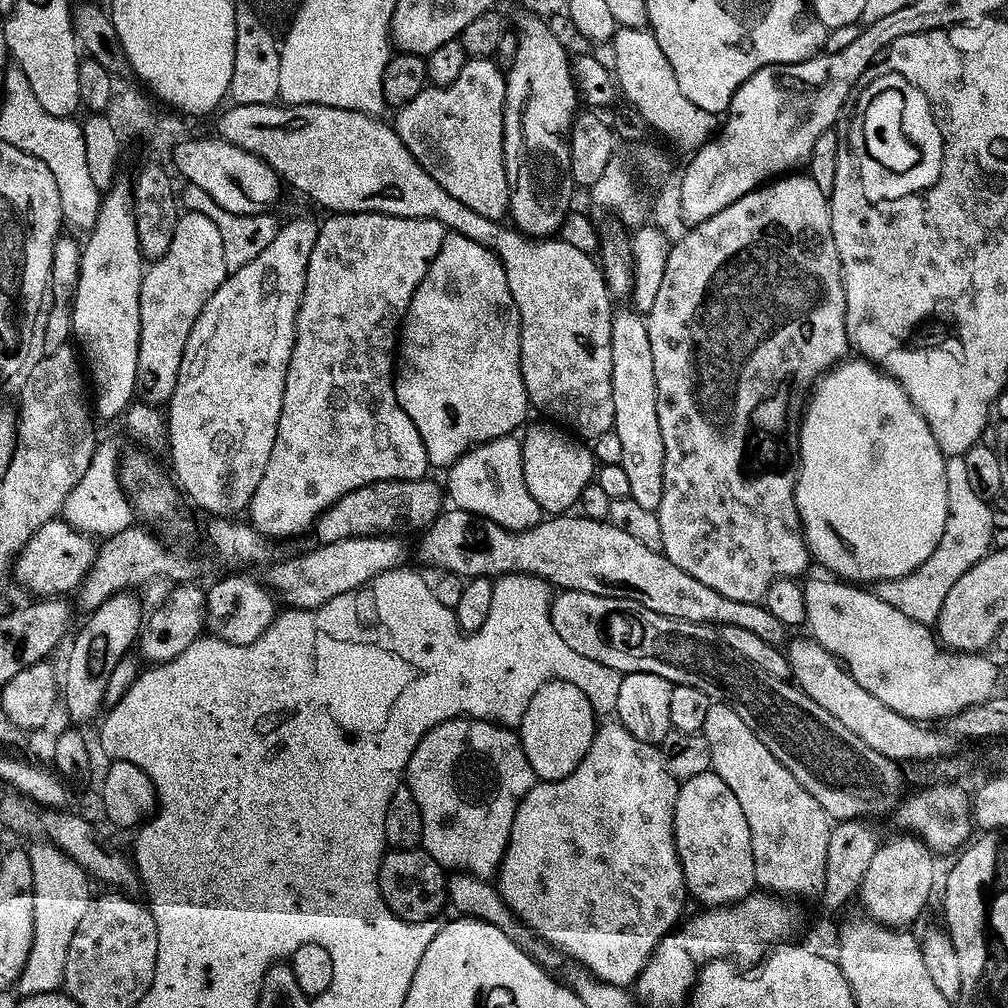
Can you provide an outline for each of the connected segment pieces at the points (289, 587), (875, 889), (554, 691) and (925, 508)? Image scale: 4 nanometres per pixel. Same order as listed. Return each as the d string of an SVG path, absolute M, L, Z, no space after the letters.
M396 534L355 536L338 542L312 546L305 556L296 556L285 564L273 563L267 569L269 570L267 583L281 601L285 600L285 605L294 608L317 608L330 602L330 598L338 598L338 594L363 588L369 580L373 580L386 570L401 567L405 560L404 544L400 538Z
M901 835L901 840L892 840L881 843L880 848L874 854L874 859L870 861L870 870L866 870L866 878L862 882L858 893L858 900L864 903L863 911L871 919L879 924L885 924L887 928L907 929L908 924L912 924L920 916L920 911L928 904L928 899L932 896L932 887L937 887L938 876L936 880L936 864L934 853L923 840L911 835Z
M551 680L530 698L526 714L518 726L518 735L526 758L540 780L566 778L586 758L590 742L598 727L598 714L588 701L588 695L569 680Z
M845 358L835 368L828 369L811 385L810 395L803 409L804 417L798 420L798 471L796 474L796 512L800 515L800 522L804 534L804 541L808 543L808 550L813 561L816 560L824 568L829 568L833 577L845 582L864 582L860 580L897 580L910 574L938 546L942 534L946 530L948 517L948 503L946 502L946 474L944 466L946 457L940 451L940 444L930 434L930 426L922 418L922 414L912 405L912 399L906 395L902 385L877 365L863 359Z

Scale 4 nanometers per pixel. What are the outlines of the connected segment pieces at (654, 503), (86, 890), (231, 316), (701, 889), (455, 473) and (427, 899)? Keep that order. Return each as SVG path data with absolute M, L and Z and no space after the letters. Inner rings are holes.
M624 308L612 313L610 334L612 359L612 389L614 390L614 429L622 442L620 466L630 482L629 496L638 506L656 509L662 498L664 481L664 446L658 426L657 376L654 374L654 354L645 317Z
M43 838L29 844L32 845L27 845L26 851L32 871L34 938L26 966L14 985L21 997L54 992L63 985L66 953L70 951L74 930L78 930L78 922L82 922L86 906L90 906L94 898L88 873L80 869L61 848Z
M292 220L289 224L281 223L274 234L274 242L270 242L270 246L266 246L266 250L262 250L262 254L258 254L254 262L246 262L246 266L231 273L228 279L222 282L222 286L214 290L206 306L202 306L202 314L198 314L190 330L190 338L186 338L186 350L182 350L182 366L178 366L178 382L174 386L174 394L166 405L166 445L168 444L168 452L172 455L170 472L175 483L187 499L189 496L202 511L209 512L207 514L209 517L232 518L243 513L254 498L254 490L258 490L258 482L262 482L262 474L266 474L266 462L270 462L270 450L274 450L274 438L278 434L278 418L282 414L286 370L290 366L290 354L294 350L296 319L304 293L310 250L314 250L317 231L317 221Z
M709 770L698 774L694 778L683 781L676 789L676 805L674 806L674 842L676 843L676 853L682 866L684 875L684 885L688 887L689 897L697 900L700 906L723 906L733 904L742 898L746 898L751 892L757 891L756 875L754 874L754 850L750 846L750 826L746 826L746 814L742 814L742 806L738 806L738 798L734 798L734 790L722 782L719 771Z
M515 435L500 436L485 444L479 444L460 456L447 469L446 492L455 507L473 512L485 520L507 528L509 532L522 532L540 523L542 511L538 502L530 496L523 478L523 450Z
M422 848L391 849L379 866L379 890L394 915L412 923L429 923L447 901L444 869Z

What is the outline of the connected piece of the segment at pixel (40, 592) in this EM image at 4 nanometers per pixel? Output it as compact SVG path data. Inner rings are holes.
M64 518L46 522L16 556L14 580L36 598L60 598L75 593L96 557L97 545L84 532L71 528Z

